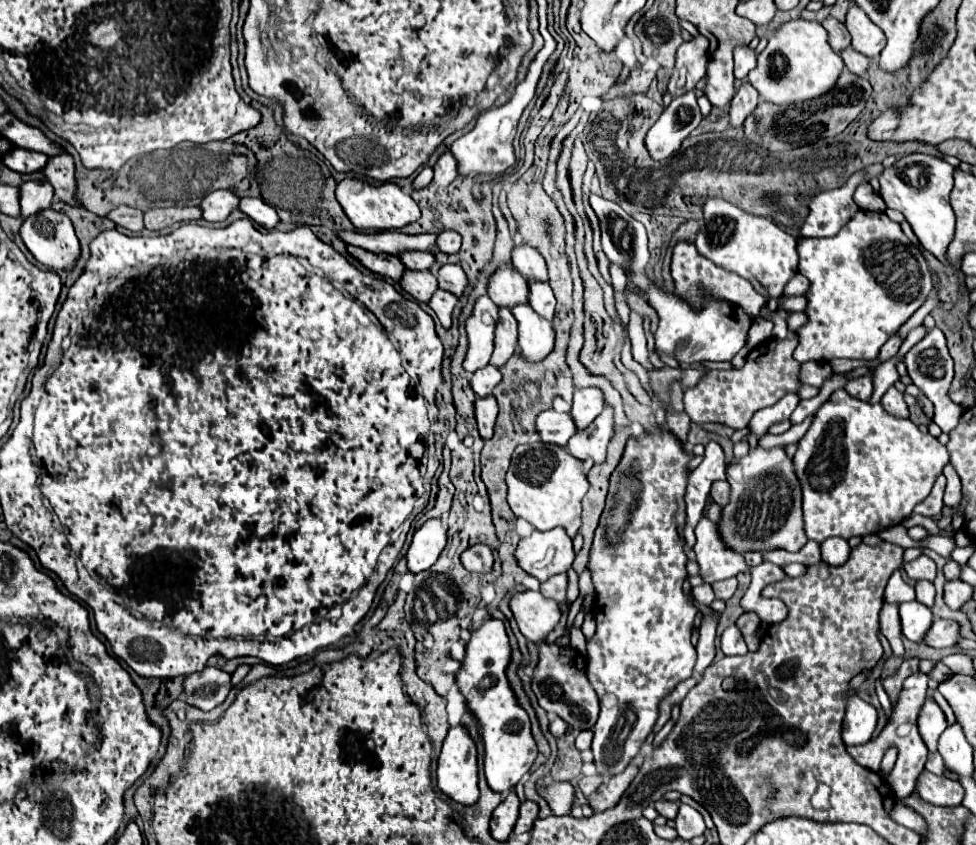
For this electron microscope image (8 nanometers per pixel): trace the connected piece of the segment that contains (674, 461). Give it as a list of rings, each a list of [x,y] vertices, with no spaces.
[[[655,425],[653,429],[645,431],[645,435],[641,439],[635,439],[635,437],[629,437],[627,445],[625,445],[625,451],[623,451],[623,457],[619,461],[619,465],[615,467],[615,471],[611,473],[611,479],[609,479],[609,493],[607,493],[607,503],[605,503],[605,509],[601,513],[601,519],[599,519],[599,525],[595,529],[595,537],[593,537],[593,545],[591,545],[591,553],[589,553],[589,563],[587,563],[587,569],[591,573],[591,579],[593,579],[593,585],[595,585],[595,605],[593,605],[593,617],[597,621],[597,631],[593,635],[593,639],[587,643],[587,657],[589,657],[589,663],[587,663],[587,679],[591,683],[591,687],[595,689],[597,697],[599,697],[599,705],[601,705],[601,713],[599,713],[599,719],[593,727],[593,745],[591,745],[591,751],[595,755],[595,765],[597,765],[597,773],[601,775],[615,775],[615,773],[621,773],[631,761],[633,757],[639,753],[639,747],[641,743],[647,739],[647,735],[653,731],[653,725],[659,717],[659,703],[663,701],[663,697],[667,697],[677,683],[681,683],[683,679],[691,677],[693,673],[693,667],[695,667],[695,659],[697,659],[697,653],[695,653],[695,647],[691,643],[691,633],[693,633],[693,623],[695,623],[695,617],[699,615],[699,607],[695,605],[695,599],[693,599],[693,593],[691,589],[689,591],[683,591],[683,585],[685,585],[685,579],[687,579],[687,555],[683,551],[685,547],[685,525],[687,525],[687,513],[685,513],[685,491],[687,491],[687,477],[689,477],[689,461],[693,459],[693,453],[685,447],[685,443],[675,435],[671,433],[669,429],[663,429],[659,425]]]

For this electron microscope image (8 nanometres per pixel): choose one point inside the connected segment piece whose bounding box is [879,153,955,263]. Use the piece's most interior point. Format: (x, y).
(928, 211)

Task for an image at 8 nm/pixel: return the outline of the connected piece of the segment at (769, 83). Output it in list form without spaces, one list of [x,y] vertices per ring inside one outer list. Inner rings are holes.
[[[797,19],[783,23],[779,31],[769,39],[767,47],[757,57],[757,67],[749,73],[751,85],[761,93],[765,101],[775,105],[793,105],[811,101],[835,87],[843,71],[843,59],[829,47],[829,33],[817,21]]]

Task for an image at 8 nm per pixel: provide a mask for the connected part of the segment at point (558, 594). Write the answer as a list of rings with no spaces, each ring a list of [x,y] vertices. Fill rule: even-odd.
[[[555,575],[551,579],[547,579],[545,583],[541,583],[541,595],[547,599],[553,599],[557,603],[567,603],[565,597],[565,589],[567,589],[567,575]]]

